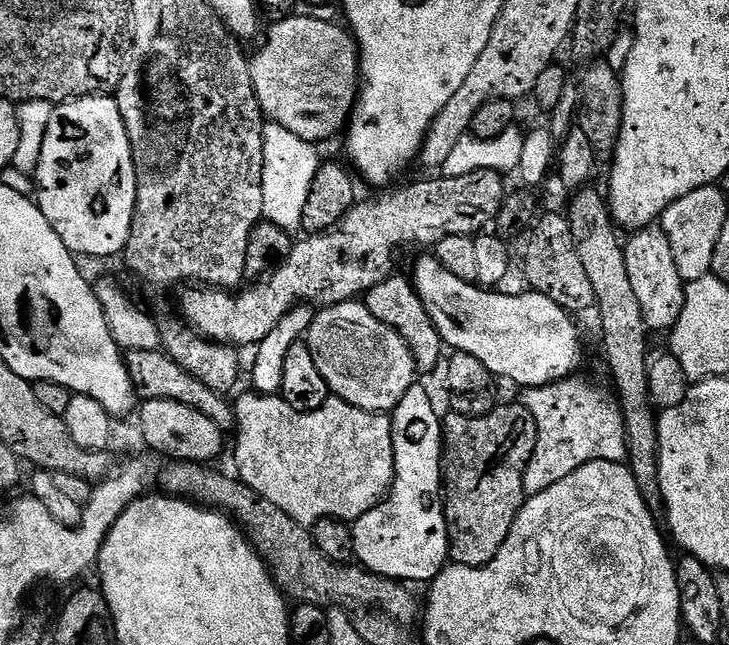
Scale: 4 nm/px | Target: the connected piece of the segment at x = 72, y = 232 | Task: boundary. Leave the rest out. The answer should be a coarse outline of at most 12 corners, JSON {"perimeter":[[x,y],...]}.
{"perimeter":[[108,94],[46,116],[34,184],[77,257],[119,257],[136,167]]}

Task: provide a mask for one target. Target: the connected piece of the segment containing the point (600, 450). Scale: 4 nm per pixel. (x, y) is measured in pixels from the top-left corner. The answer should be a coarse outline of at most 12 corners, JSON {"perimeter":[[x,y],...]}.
{"perimeter":[[569,378],[526,388],[528,496],[628,460],[617,397]]}

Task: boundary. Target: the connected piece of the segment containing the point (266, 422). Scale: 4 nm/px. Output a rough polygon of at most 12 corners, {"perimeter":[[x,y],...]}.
{"perimeter":[[235,401],[239,479],[294,522],[388,494],[392,417]]}

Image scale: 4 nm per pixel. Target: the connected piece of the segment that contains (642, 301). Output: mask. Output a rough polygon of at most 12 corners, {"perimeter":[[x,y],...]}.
{"perimeter":[[663,228],[623,245],[631,289],[653,333],[682,314],[686,281]]}

